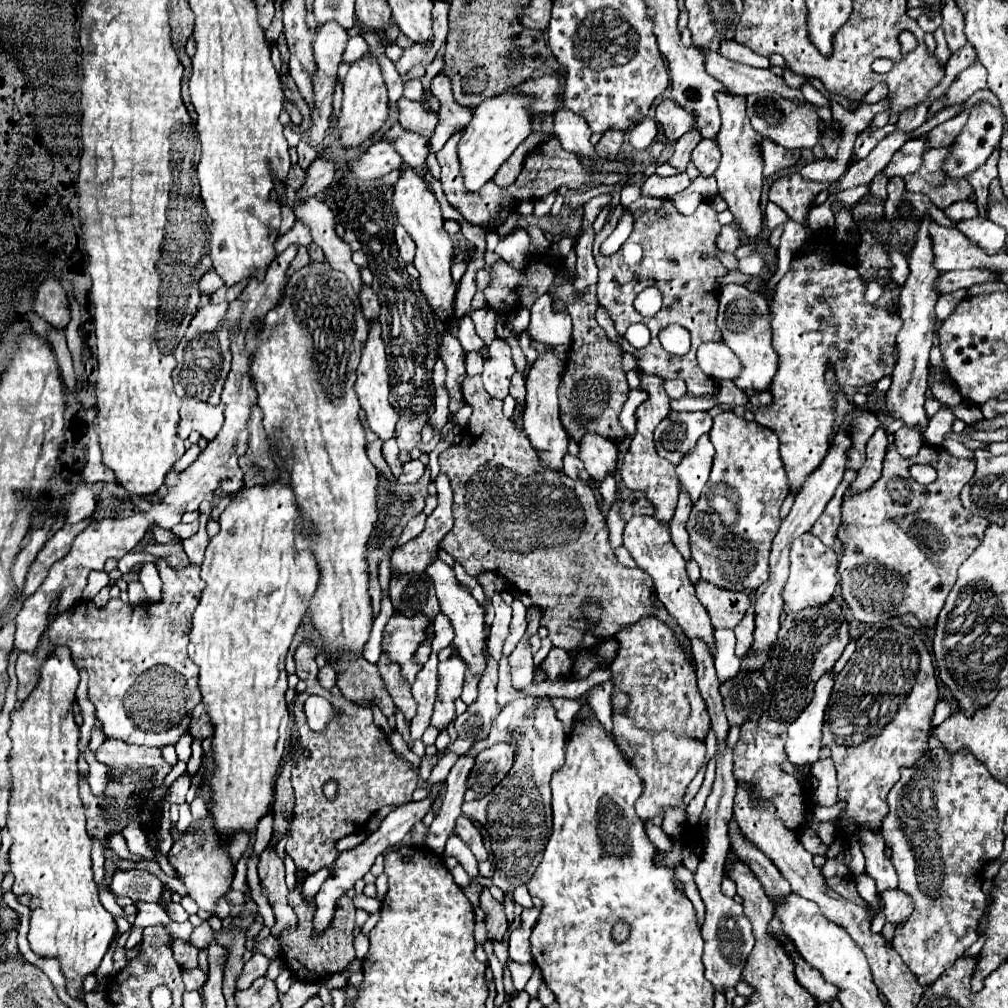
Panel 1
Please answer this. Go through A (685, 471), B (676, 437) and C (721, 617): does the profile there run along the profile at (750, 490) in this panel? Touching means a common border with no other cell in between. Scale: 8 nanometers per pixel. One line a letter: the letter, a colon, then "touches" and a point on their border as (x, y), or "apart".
A: touches (711, 466)
B: touches (711, 426)
C: touches (723, 588)

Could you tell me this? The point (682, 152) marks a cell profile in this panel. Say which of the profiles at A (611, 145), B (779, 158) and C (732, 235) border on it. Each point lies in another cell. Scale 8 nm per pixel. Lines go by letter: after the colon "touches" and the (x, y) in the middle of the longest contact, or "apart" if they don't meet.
A: apart
B: apart
C: apart

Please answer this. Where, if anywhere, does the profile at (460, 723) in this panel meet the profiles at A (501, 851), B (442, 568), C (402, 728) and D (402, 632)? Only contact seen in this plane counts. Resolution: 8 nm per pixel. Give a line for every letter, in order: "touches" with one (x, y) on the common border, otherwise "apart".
A: touches (491, 728)
B: touches (483, 662)
C: apart
D: apart

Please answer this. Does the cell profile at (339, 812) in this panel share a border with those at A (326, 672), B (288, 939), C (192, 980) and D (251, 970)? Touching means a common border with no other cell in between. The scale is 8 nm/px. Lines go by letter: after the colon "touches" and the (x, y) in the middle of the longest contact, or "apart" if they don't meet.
A: touches (319, 682)
B: touches (302, 871)
C: apart
D: apart

